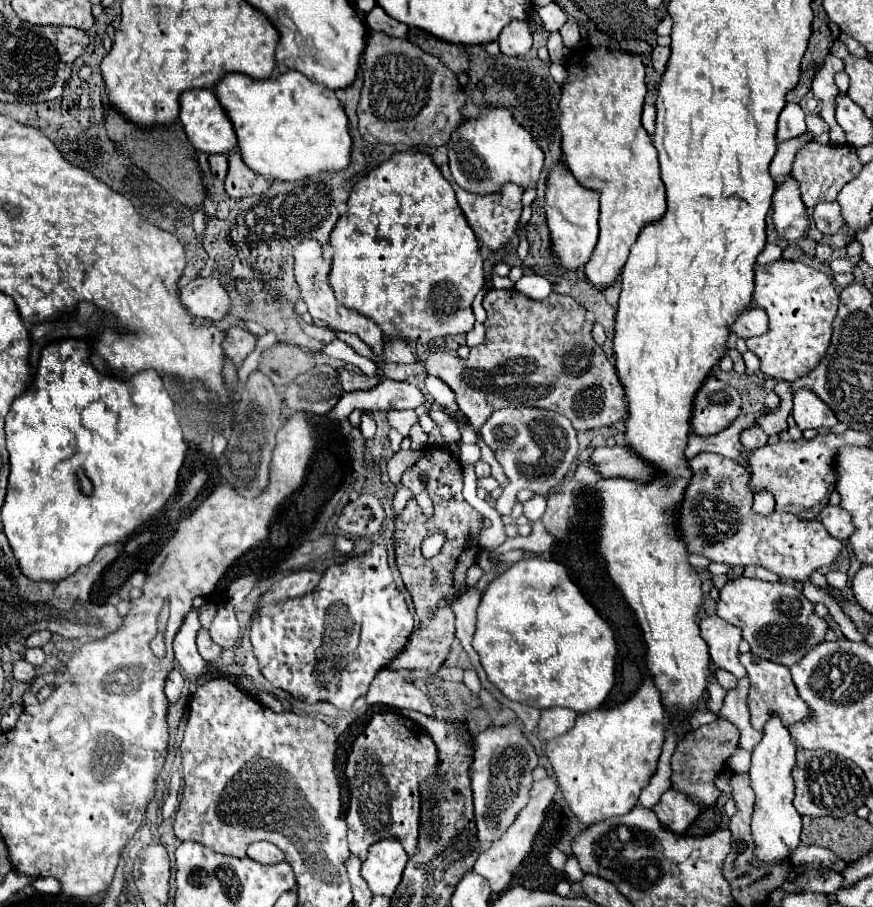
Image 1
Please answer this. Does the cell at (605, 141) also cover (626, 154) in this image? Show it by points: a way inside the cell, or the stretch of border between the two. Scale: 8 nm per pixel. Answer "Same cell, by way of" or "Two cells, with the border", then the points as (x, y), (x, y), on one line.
Same cell, by way of (615, 149)

